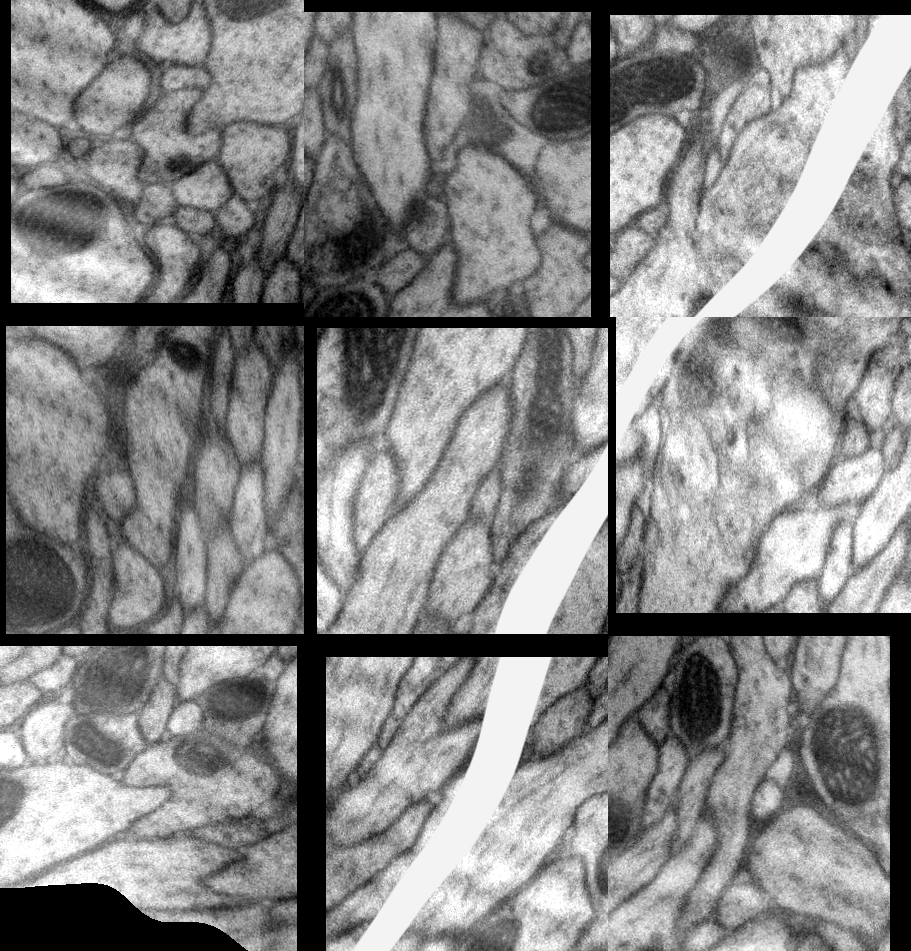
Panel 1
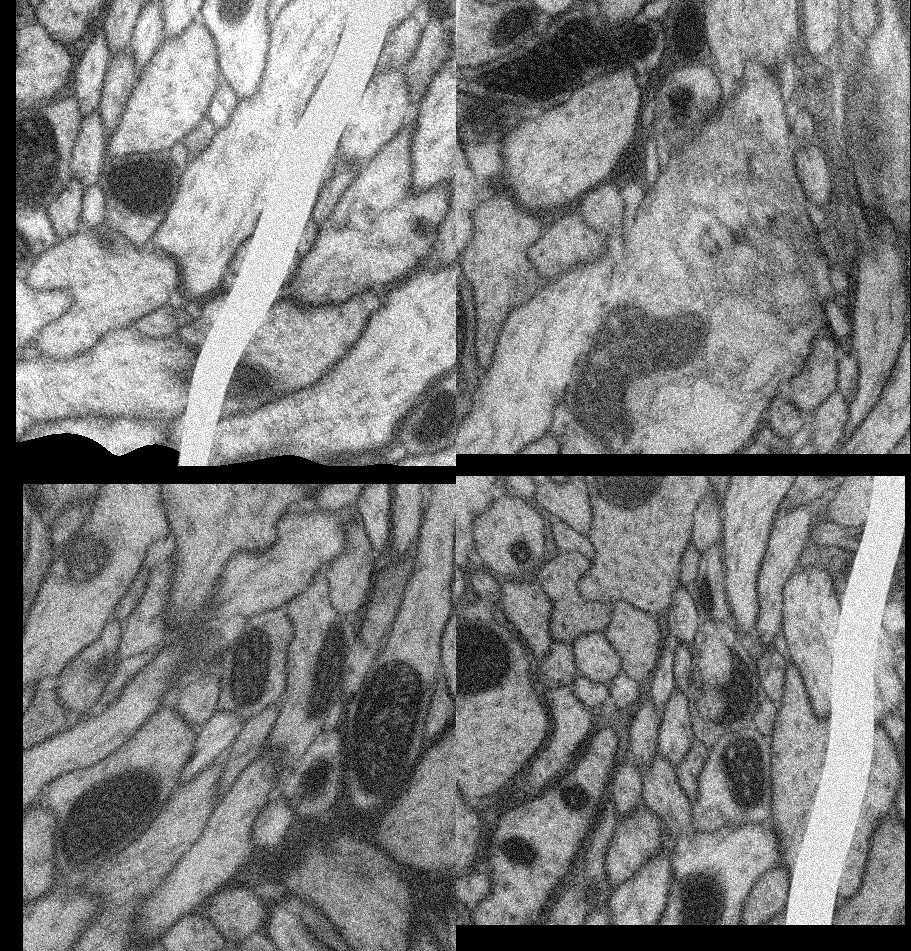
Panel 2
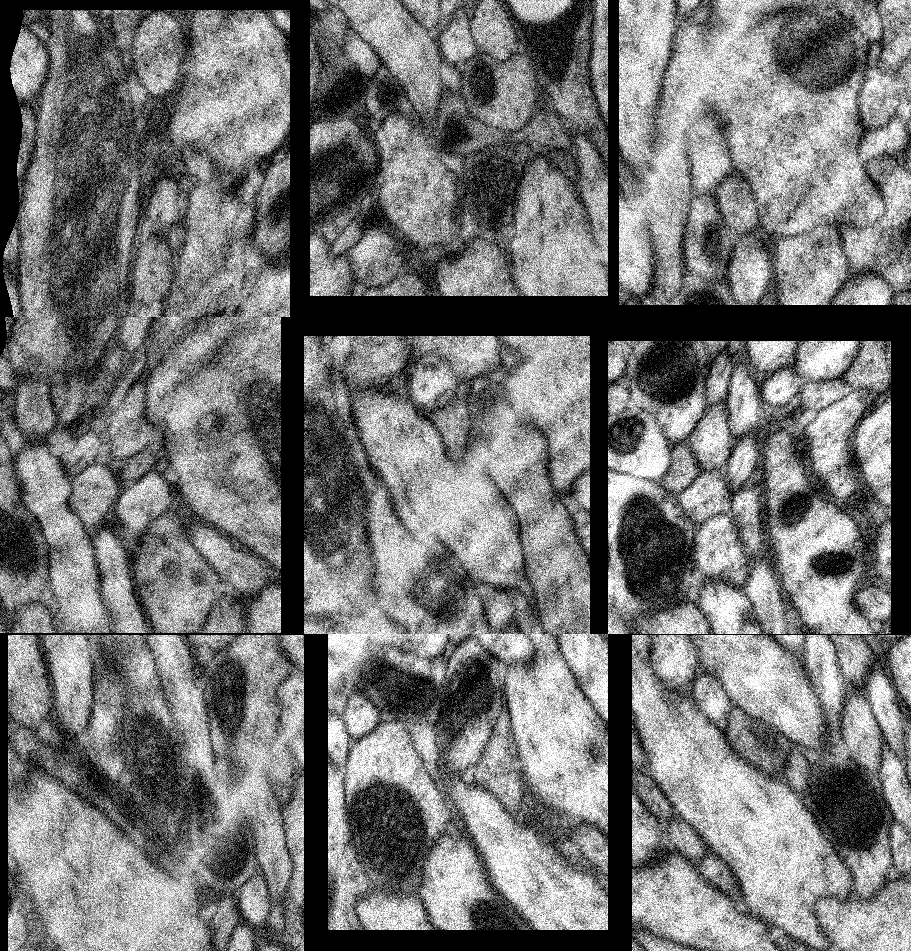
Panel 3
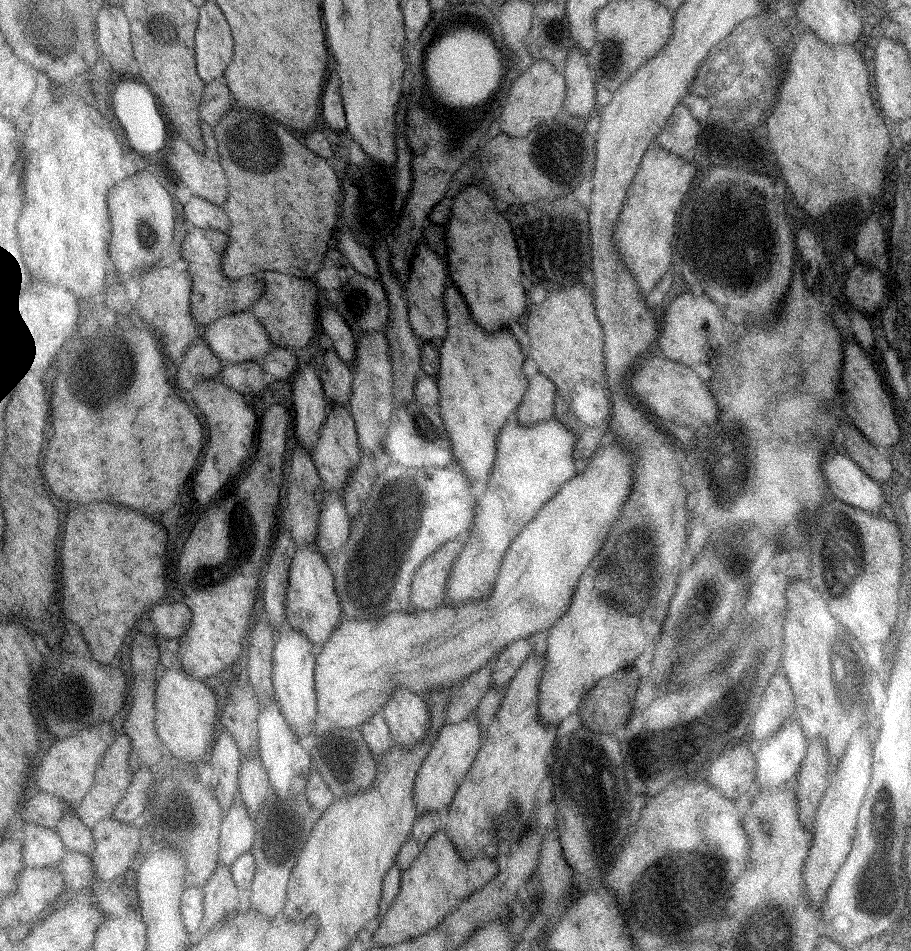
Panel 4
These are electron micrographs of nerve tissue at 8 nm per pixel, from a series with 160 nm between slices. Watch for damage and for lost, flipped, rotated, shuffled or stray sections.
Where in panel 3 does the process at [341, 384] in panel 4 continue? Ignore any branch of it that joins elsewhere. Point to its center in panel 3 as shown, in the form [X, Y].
[721, 370]

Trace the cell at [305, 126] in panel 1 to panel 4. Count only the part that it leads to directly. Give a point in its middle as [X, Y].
[334, 326]

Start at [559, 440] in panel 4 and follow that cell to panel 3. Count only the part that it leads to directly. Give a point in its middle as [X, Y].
[756, 823]

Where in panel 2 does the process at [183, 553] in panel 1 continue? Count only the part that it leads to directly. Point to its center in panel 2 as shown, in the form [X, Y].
[91, 69]

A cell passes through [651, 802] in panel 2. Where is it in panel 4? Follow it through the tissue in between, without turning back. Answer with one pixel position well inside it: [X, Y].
[332, 529]

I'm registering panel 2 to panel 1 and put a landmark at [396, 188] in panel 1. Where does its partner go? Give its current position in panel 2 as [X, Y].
[755, 643]

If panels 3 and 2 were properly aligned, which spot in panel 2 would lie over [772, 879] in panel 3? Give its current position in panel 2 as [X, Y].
[202, 263]

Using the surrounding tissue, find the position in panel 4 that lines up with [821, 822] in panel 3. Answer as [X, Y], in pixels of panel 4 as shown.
[314, 817]

